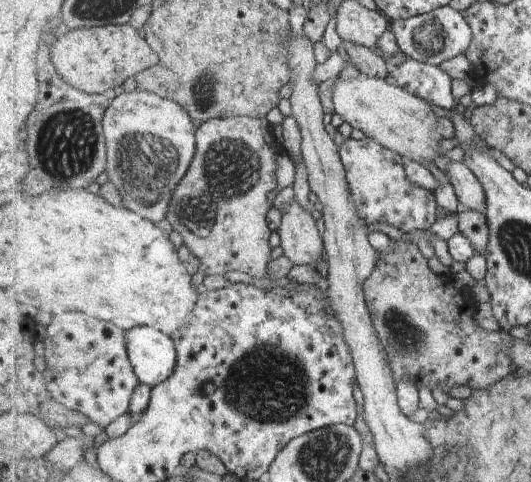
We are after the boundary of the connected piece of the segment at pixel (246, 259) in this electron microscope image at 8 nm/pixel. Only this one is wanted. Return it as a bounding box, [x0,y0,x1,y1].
[167,116,287,278]

